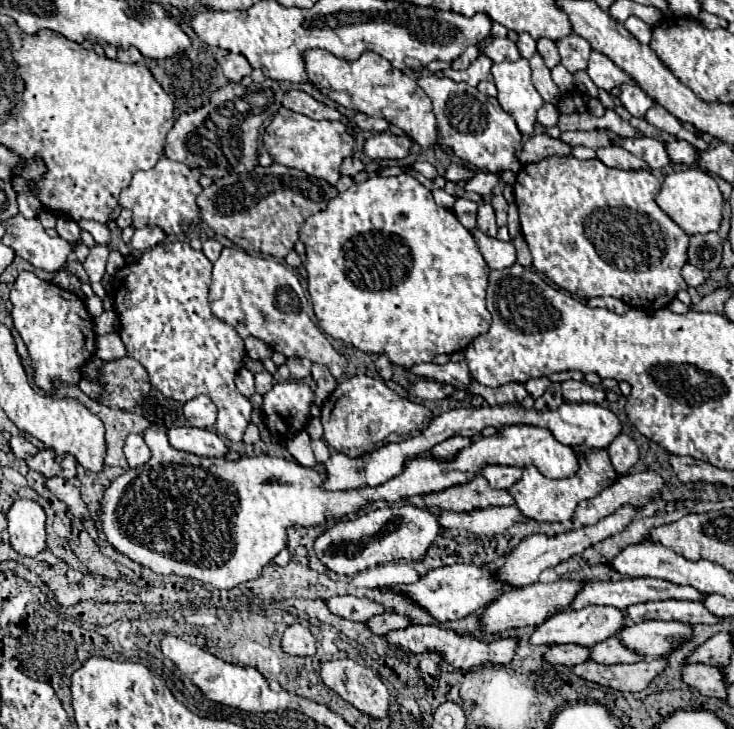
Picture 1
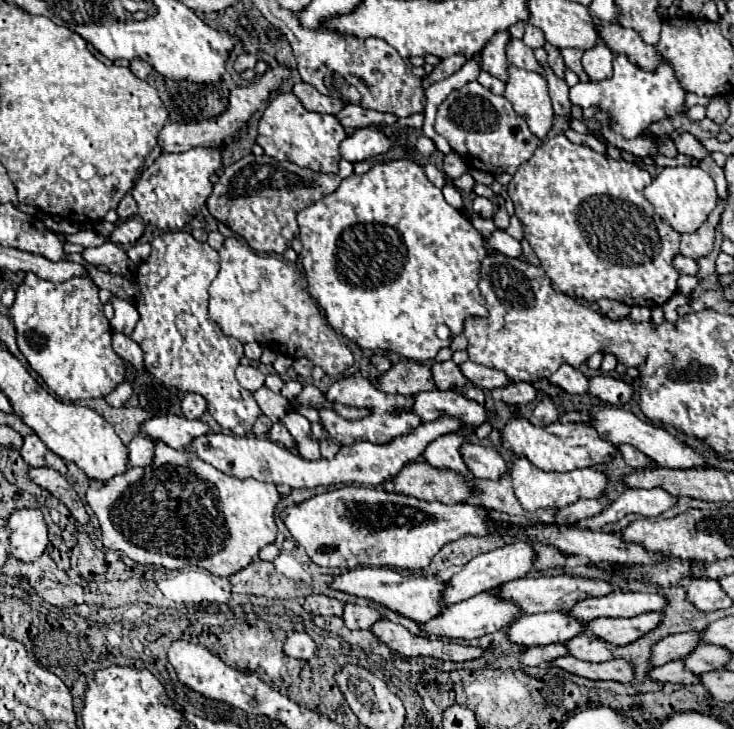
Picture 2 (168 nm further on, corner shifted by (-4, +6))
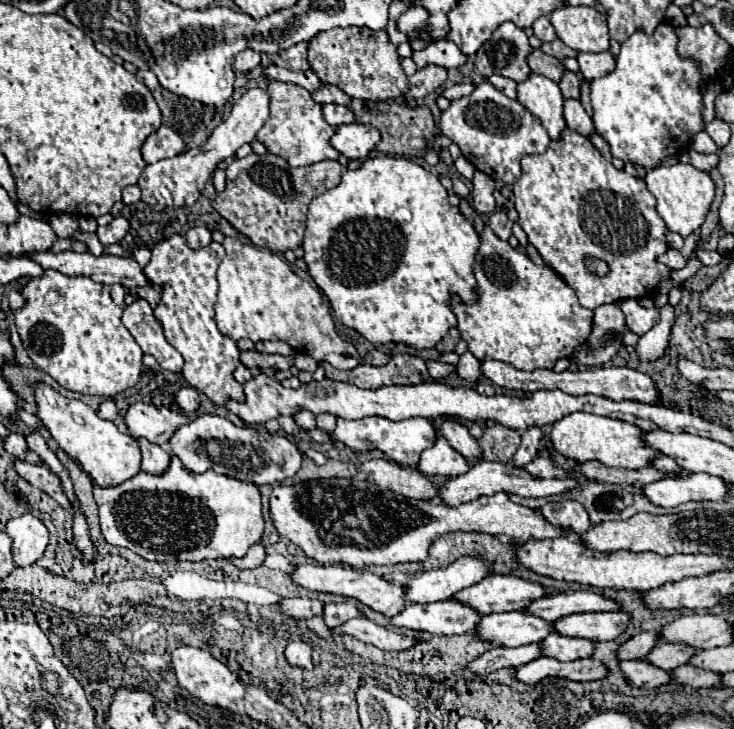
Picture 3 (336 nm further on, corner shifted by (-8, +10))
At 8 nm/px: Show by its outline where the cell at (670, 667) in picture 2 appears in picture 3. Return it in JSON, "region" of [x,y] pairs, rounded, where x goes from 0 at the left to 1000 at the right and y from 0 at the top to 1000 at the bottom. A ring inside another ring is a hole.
{"region":[[[860,905],[860,908],[846,908],[846,919],[851,930],[871,944],[895,944],[903,938],[917,936],[917,925],[909,919],[901,919],[890,914],[887,908],[879,905]]]}

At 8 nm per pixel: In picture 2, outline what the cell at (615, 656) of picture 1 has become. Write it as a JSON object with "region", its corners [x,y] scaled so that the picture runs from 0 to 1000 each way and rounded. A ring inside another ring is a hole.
{"region":[[[792,867],[783,878],[772,878],[772,897],[794,908],[824,908],[835,903],[830,886],[802,867]]]}

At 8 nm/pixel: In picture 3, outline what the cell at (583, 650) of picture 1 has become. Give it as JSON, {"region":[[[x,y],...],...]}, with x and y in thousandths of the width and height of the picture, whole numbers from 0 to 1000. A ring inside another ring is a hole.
{"region":[[[718,883],[718,886],[707,886],[707,889],[669,889],[666,894],[661,894],[658,900],[653,900],[650,905],[644,905],[639,911],[639,919],[661,927],[669,925],[680,916],[696,916],[696,914],[713,914],[721,911],[723,905],[732,905],[734,900],[740,900],[737,883]]]}

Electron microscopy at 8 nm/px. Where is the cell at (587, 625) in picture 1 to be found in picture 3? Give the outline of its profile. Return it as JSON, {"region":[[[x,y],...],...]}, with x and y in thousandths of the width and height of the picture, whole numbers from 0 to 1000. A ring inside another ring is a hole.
{"region":[[[685,840],[680,845],[658,845],[650,872],[683,886],[715,886],[740,881],[756,867],[756,856],[718,840]]]}

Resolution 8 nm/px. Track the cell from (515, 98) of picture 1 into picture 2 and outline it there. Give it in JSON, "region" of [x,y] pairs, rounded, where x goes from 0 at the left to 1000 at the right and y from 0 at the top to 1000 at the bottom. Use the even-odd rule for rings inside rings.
{"region":[[[696,91],[688,134],[696,140],[699,151],[710,162],[715,162],[721,178],[729,187],[734,189],[745,187],[745,181],[753,173],[756,156],[751,148],[748,126],[745,126],[745,110],[737,102]]]}

